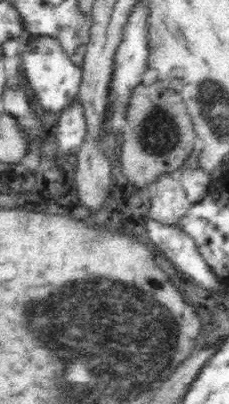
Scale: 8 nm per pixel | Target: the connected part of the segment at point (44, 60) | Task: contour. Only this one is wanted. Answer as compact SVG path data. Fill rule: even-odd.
M29 37L22 50L22 62L25 67L25 77L31 91L37 97L37 103L48 112L60 113L77 99L80 83L82 82L82 68L75 66L66 54L58 39L53 37Z

